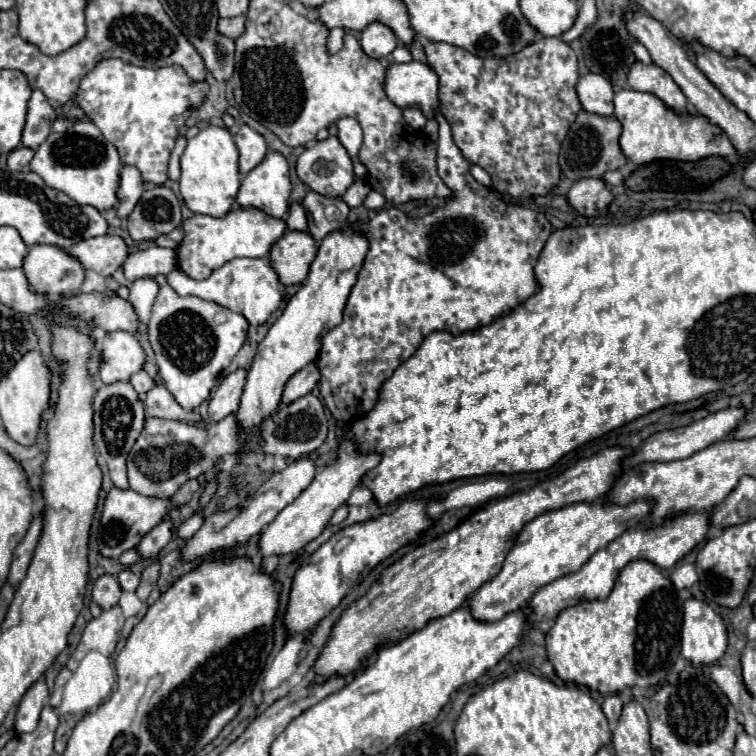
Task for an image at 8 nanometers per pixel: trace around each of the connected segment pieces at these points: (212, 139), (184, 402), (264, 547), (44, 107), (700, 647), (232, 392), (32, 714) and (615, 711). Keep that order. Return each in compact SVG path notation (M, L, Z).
M206 127L196 137L188 139L188 145L180 157L182 175L180 175L180 195L186 207L192 213L224 217L240 189L240 171L238 171L238 149L232 141L232 135L224 127Z
M156 275L154 279L160 283L160 295L156 297L148 323L150 345L166 389L182 409L192 411L210 397L220 373L232 363L234 355L244 345L248 319L198 297L180 297L168 287L164 275Z
M340 441L338 447L338 459L334 463L330 463L328 467L320 469L314 477L314 481L290 503L286 505L272 523L268 523L264 527L264 531L260 533L260 541L258 541L258 549L262 553L262 557L272 557L272 555L288 555L294 551L300 551L306 543L310 543L312 539L316 539L322 529L328 525L332 513L346 503L346 499L350 497L350 493L358 487L360 477L376 467L380 463L380 455L360 455L356 453L354 445L350 441Z
M32 91L32 97L28 101L28 115L26 125L22 131L22 145L28 149L38 149L40 143L50 135L52 123L58 117L56 109L48 103L42 91Z
M688 599L684 603L682 657L694 667L714 665L726 651L726 625L704 601Z
M238 369L238 371L234 371L222 379L222 383L218 385L218 389L214 391L214 395L208 403L210 421L218 423L240 407L240 395L244 389L244 381L246 381L244 369Z
M40 679L22 697L22 701L18 705L18 715L16 715L14 731L16 733L32 733L36 729L36 725L38 725L40 711L42 711L46 701L48 701L48 689L46 689L44 679Z
M610 695L610 697L604 699L602 711L604 711L604 715L606 715L608 721L610 721L610 729L616 727L618 717L620 717L620 713L622 713L622 707L624 707L624 701L622 701L618 695Z

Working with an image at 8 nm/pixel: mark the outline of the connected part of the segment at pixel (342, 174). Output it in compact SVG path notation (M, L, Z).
M338 137L318 141L306 149L296 163L298 177L316 193L342 197L354 183L354 165Z

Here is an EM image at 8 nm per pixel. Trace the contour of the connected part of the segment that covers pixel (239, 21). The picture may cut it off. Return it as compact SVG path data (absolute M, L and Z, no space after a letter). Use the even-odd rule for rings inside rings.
M232 17L232 19L220 19L218 21L218 33L230 37L230 39L236 39L244 33L244 17Z

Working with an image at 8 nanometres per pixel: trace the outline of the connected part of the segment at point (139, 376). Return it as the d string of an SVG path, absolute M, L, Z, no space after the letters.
M138 371L130 377L130 385L138 391L138 393L146 393L152 387L152 379L148 377L146 371Z

